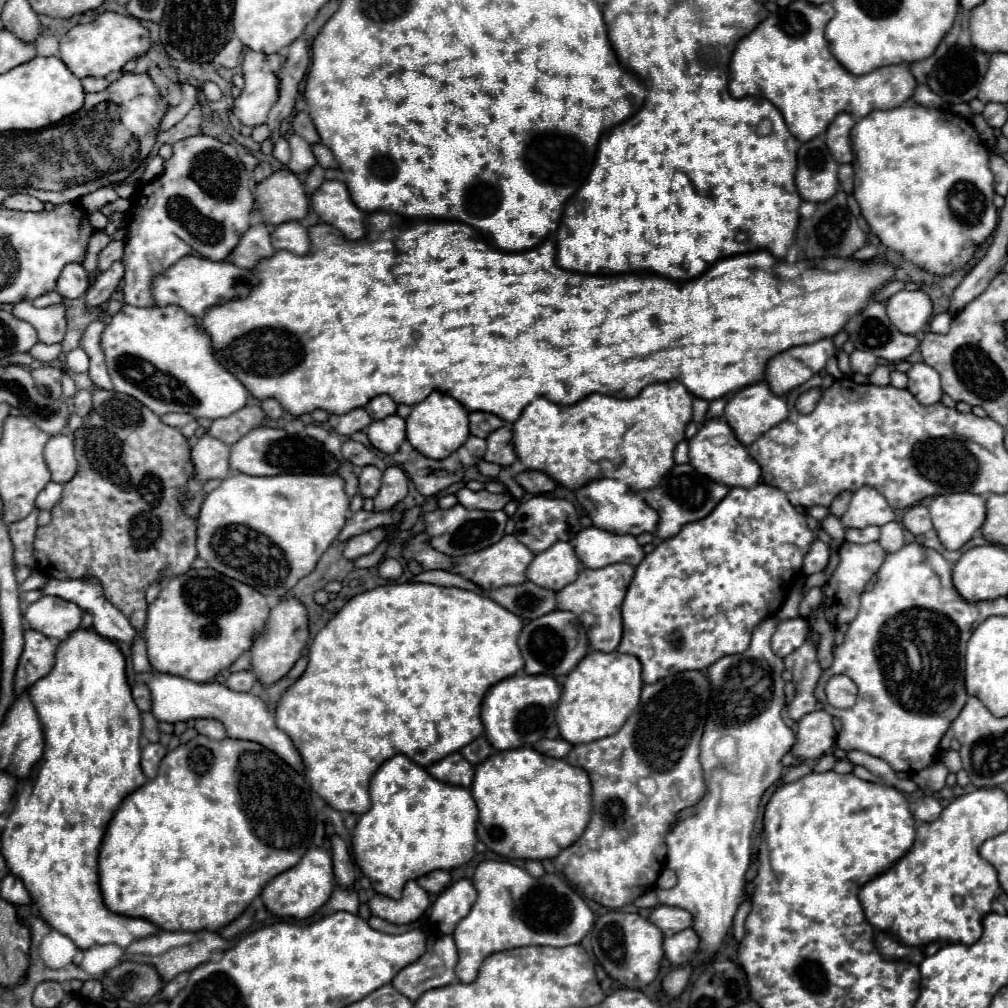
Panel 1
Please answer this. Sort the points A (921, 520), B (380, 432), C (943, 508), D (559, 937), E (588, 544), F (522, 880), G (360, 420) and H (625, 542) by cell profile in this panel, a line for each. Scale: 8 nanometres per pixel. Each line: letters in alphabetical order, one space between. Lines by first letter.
A
B
C
D F
E H
G

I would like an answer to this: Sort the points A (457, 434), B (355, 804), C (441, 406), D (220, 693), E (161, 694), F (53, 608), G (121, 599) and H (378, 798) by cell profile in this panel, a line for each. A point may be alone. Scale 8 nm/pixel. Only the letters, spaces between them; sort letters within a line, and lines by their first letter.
A C
B
D E
F
G
H

